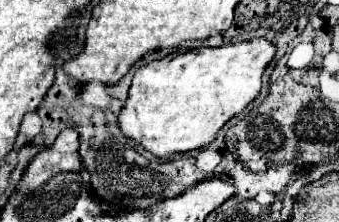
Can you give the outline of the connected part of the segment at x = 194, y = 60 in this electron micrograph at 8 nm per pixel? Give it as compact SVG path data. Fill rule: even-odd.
M251 38L217 48L169 54L163 60L141 66L133 76L129 98L119 114L123 134L141 142L159 158L207 148L217 138L217 132L257 98L261 76L273 60L275 50L267 38Z

